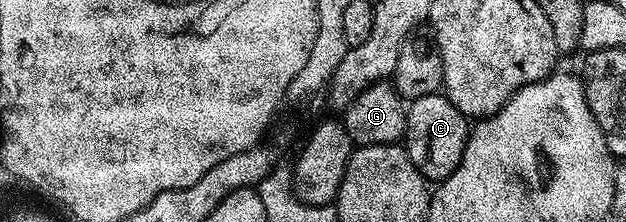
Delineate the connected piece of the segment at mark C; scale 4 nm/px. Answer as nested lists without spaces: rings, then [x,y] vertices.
[[[433,92],[409,101],[404,147],[416,170],[420,170],[426,181],[441,182],[448,179],[460,166],[460,158],[464,154],[471,131],[467,116],[444,94]]]

